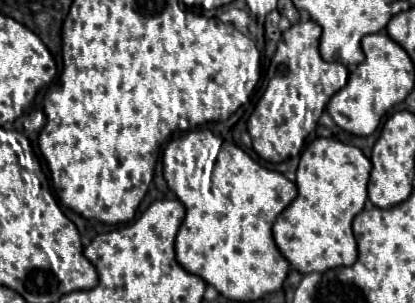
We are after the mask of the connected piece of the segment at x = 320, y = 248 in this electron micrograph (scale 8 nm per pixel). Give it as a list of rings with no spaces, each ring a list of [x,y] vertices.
[[[315,139],[303,150],[295,179],[299,195],[273,223],[275,245],[301,275],[355,263],[357,243],[351,223],[367,201],[369,173],[371,161],[353,145]]]

